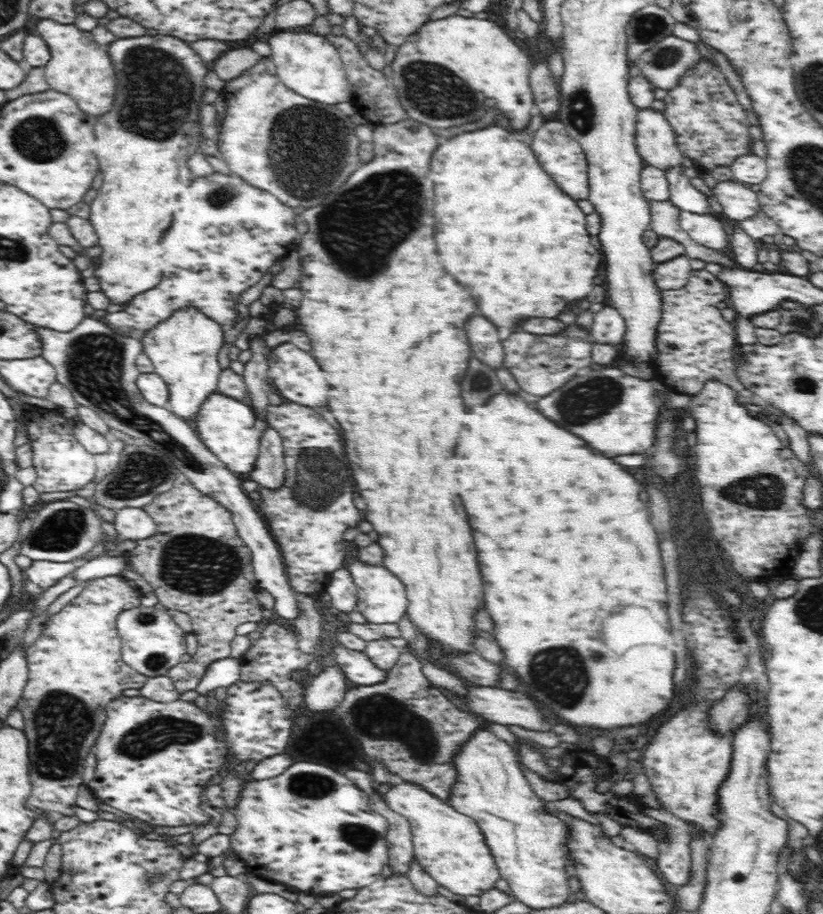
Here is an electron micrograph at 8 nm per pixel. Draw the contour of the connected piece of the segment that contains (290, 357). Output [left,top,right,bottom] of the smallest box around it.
[267,341,330,408]

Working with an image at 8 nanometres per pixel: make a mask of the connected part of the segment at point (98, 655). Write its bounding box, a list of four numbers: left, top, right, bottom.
[17,575,147,780]

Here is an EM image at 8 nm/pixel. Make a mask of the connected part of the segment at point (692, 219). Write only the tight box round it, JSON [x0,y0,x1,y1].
[679,211,729,251]

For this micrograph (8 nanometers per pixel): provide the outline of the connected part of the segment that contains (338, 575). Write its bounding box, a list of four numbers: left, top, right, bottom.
[324,566,357,613]

